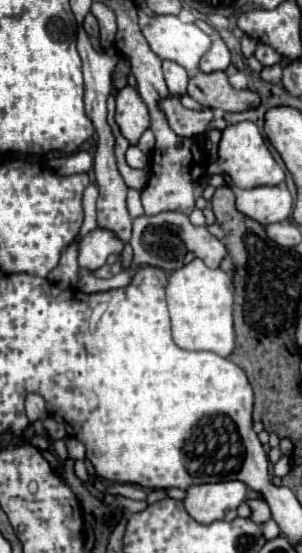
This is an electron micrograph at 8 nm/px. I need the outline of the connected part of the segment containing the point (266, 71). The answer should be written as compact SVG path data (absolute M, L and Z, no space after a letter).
M269 66L269 68L263 68L261 74L259 74L265 82L273 82L273 84L279 84L281 82L281 66Z

